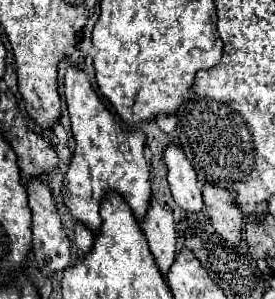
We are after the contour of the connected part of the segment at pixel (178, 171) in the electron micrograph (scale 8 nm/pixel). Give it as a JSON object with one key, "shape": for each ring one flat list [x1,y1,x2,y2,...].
{"shape":[[169,144,165,148,165,164,169,168,167,182,171,186,175,202,185,210,185,212,203,212,205,204,201,198,201,190,197,188,195,180,195,170,185,158,183,150,175,144]]}

